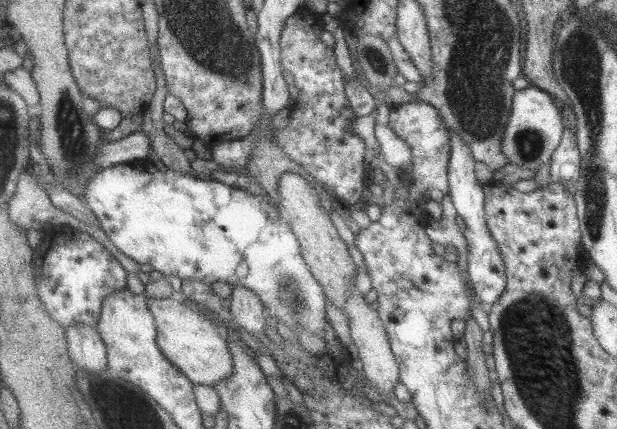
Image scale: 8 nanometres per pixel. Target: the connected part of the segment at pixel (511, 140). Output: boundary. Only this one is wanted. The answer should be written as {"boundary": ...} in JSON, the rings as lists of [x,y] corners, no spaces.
{"boundary":[[[533,85],[515,90],[512,95],[509,119],[503,126],[501,154],[505,160],[524,169],[538,170],[541,165],[550,163],[551,154],[560,143],[563,131],[560,106],[545,90]]]}

